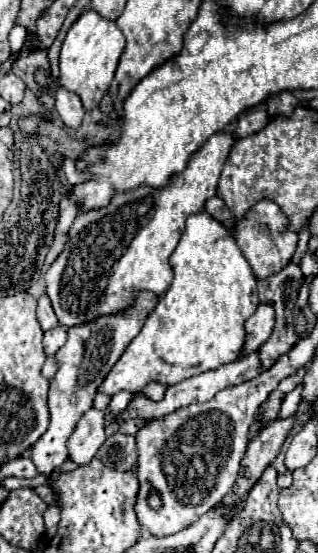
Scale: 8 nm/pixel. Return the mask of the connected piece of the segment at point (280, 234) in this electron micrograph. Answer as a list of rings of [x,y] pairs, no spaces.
[[[261,199],[255,205],[251,205],[251,209],[243,217],[233,217],[233,223],[235,227],[227,227],[227,233],[237,241],[239,249],[243,251],[243,257],[251,265],[257,279],[267,279],[269,275],[279,273],[293,259],[293,253],[297,249],[297,233],[289,231],[289,219],[277,203]]]

